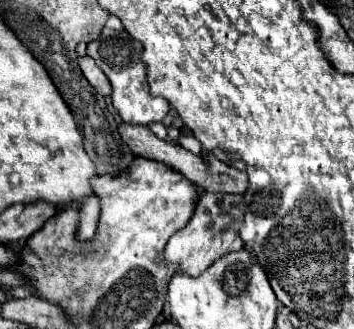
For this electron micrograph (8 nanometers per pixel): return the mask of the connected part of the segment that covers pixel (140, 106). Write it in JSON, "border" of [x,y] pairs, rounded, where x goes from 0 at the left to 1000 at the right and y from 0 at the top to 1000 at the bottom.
{"border":[[[291,82],[280,119],[246,137],[246,167],[263,173],[280,210],[308,234],[319,258],[319,319],[353,374],[421,380],[432,368],[455,368],[477,343],[477,313],[460,295],[432,295],[421,283],[415,204],[398,185],[398,149],[359,94],[319,94],[308,82]]]}

